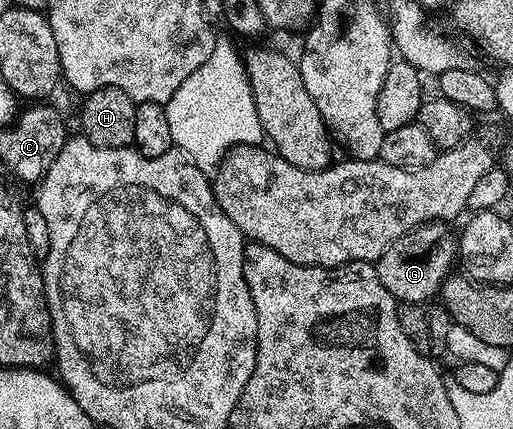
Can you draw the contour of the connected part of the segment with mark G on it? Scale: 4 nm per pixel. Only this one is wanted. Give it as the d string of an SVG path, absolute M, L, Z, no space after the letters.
M430 221L428 225L420 225L418 229L412 229L407 235L395 239L387 251L375 263L379 283L391 291L391 295L396 297L398 302L410 305L420 305L434 300L441 292L441 284L454 272L455 262L459 257L459 245L455 240L455 233L449 230L448 224L439 221Z

